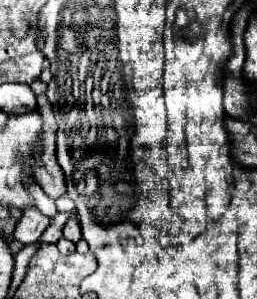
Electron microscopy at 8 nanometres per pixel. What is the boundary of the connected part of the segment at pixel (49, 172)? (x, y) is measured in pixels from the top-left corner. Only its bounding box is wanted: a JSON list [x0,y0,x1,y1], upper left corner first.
[34,94,66,198]

